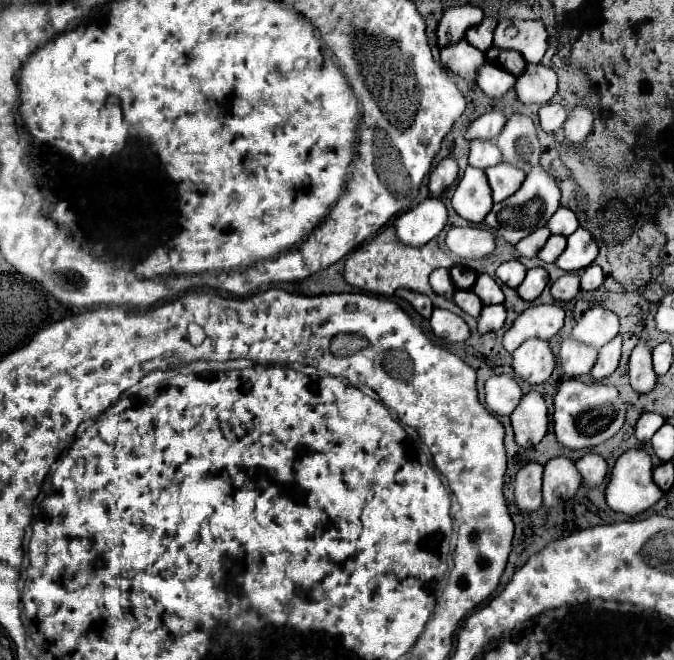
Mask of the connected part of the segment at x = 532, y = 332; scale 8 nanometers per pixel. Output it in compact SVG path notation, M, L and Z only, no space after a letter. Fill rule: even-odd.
M534 305L526 309L504 335L504 347L508 353L518 349L528 339L550 341L564 327L564 311L558 305Z

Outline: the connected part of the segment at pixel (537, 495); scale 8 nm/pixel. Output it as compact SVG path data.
M528 463L516 475L514 501L524 513L532 513L542 505L542 471L542 465Z

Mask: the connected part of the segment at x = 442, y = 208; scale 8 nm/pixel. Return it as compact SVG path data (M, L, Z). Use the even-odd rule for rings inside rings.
M428 197L394 221L396 237L410 247L422 247L444 229L446 221L448 211L442 199Z

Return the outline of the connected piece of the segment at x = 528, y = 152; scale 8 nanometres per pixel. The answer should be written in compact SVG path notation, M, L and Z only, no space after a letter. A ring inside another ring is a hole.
M520 113L508 117L506 127L496 139L496 147L500 149L504 163L510 163L526 173L538 165L542 153L532 119Z

